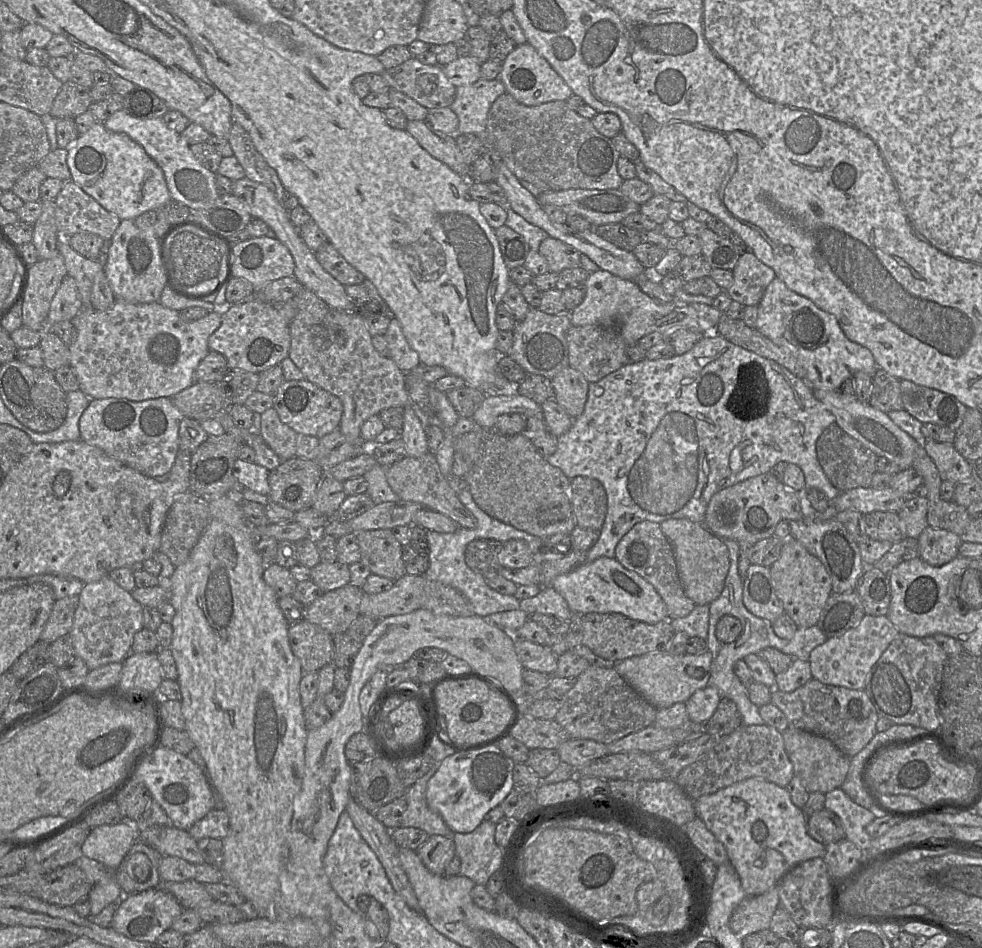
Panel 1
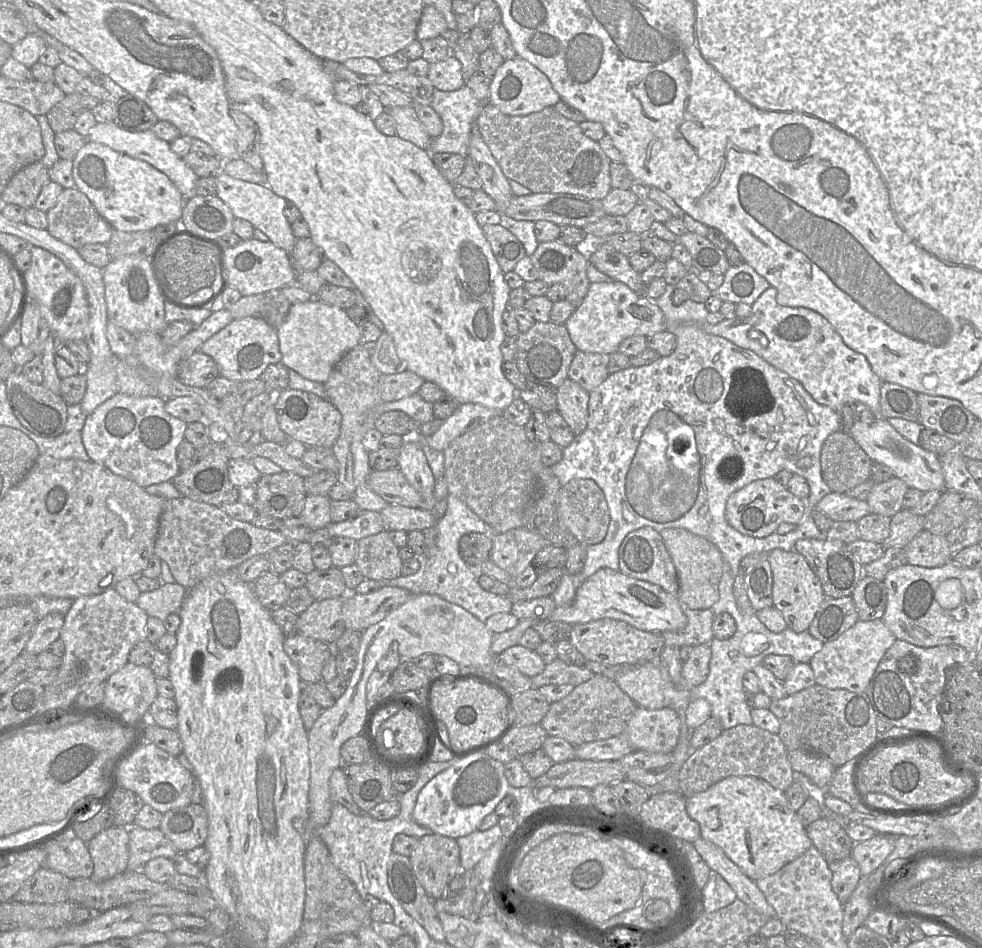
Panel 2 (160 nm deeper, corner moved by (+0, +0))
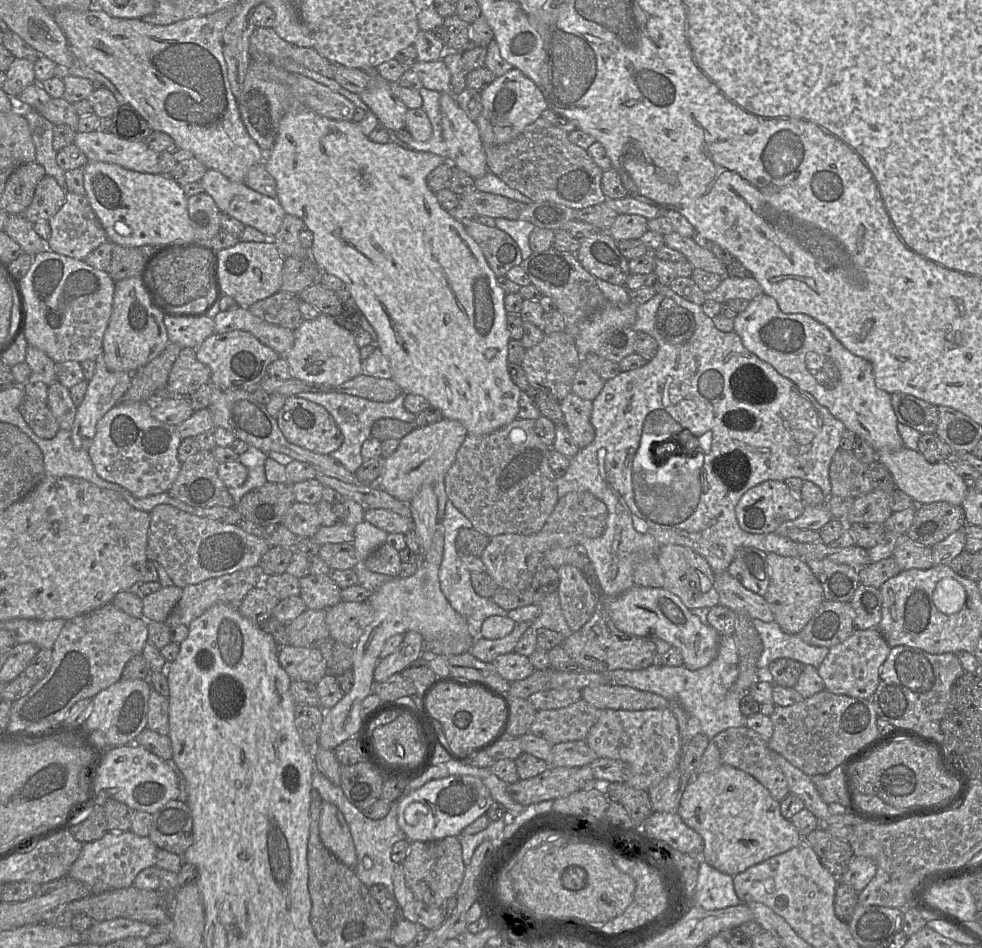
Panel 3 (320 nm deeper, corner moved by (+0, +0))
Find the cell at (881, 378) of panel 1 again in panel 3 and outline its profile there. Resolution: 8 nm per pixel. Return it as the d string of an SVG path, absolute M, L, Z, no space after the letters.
M891 393L891 405L898 422L921 434L935 433L939 421L938 407L911 394Z

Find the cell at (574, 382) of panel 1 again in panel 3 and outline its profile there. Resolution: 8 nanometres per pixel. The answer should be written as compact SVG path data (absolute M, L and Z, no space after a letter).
M569 393L560 401L560 408L573 441L579 449L588 446L595 437L595 430L591 424L592 401Z

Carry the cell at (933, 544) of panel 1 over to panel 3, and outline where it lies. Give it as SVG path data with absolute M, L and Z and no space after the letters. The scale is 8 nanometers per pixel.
M904 536L896 545L892 557L902 571L910 569L926 570L935 566L932 547L917 544L907 536Z

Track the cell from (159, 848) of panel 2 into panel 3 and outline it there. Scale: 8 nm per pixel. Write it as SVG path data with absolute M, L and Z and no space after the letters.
M132 831L109 832L96 841L83 843L82 851L72 864L68 876L85 884L92 894L127 888L145 868L155 866L158 847L148 836L138 836Z

